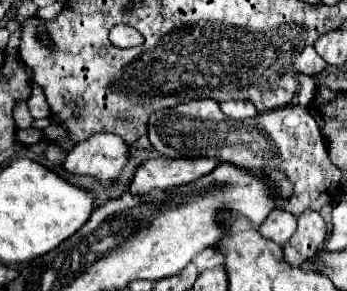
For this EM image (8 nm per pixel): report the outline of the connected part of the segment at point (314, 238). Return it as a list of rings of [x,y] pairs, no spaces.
[[[313,210],[303,212],[299,216],[299,226],[297,226],[295,236],[283,246],[285,260],[293,266],[301,266],[303,262],[307,262],[307,258],[317,256],[327,236],[329,236],[329,230],[321,214]]]

